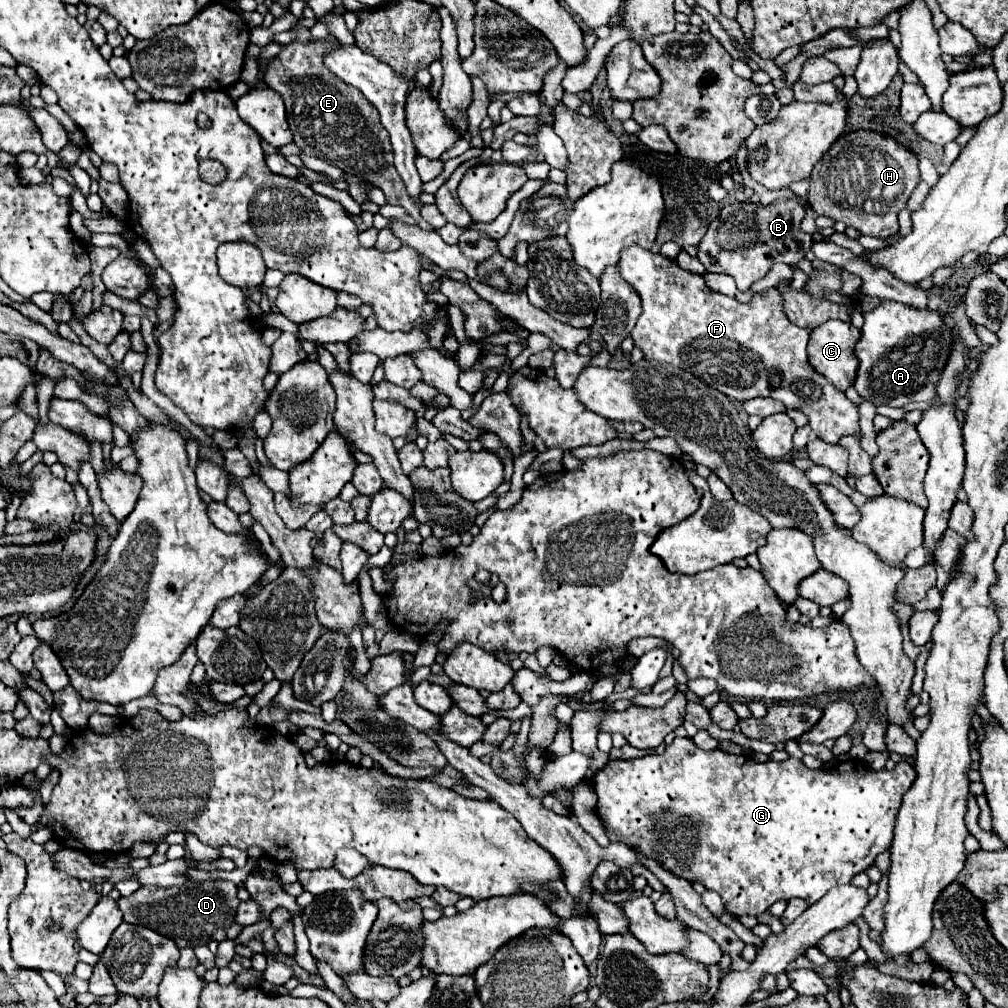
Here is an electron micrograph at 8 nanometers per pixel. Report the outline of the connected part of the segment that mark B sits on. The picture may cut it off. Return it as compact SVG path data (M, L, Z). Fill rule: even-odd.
M775 200L769 206L741 202L725 206L709 224L707 234L699 244L697 258L707 268L707 272L729 274L735 278L737 288L747 292L753 282L761 280L769 272L771 264L797 264L805 258L813 238L799 228L803 214L803 206L797 200Z

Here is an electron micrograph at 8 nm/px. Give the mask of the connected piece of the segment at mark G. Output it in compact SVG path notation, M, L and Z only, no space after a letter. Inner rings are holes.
M675 738L673 744L669 744L663 754L641 756L633 760L609 760L603 768L599 768L593 774L593 778L589 778L589 784L593 786L597 794L595 812L609 840L617 840L617 842L627 844L629 848L637 848L641 850L641 854L645 854L645 858L661 860L665 870L673 870L673 874L677 874L679 878L685 878L687 882L699 882L707 890L717 892L719 896L723 896L727 912L739 918L745 914L759 916L777 900L805 898L813 904L821 900L827 894L827 890L831 890L833 886L849 884L857 872L863 872L865 868L873 864L879 852L889 850L891 840L893 840L893 830L895 830L895 816L901 806L901 798L911 788L913 780L915 780L915 770L907 762L897 764L895 770L891 772L889 770L875 772L875 770L869 770L861 760L849 760L849 762L841 762L837 768L829 772L821 772L821 770L805 768L805 764L797 758L789 758L785 762L763 762L761 764L761 762L755 762L751 756L735 756L735 754L723 752L721 748L705 752L691 738Z

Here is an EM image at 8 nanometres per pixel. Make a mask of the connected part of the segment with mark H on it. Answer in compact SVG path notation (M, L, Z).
M871 130L849 132L815 164L807 202L817 214L857 228L861 234L885 240L899 232L897 214L905 208L911 192L921 182L917 162L913 152L889 136Z

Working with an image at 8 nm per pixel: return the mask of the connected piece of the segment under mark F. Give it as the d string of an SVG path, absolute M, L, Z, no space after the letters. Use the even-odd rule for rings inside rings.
M641 246L625 248L617 262L617 270L621 278L633 290L637 290L643 302L643 314L631 330L633 346L643 350L643 358L683 368L701 378L701 382L727 394L735 402L771 396L783 402L787 408L797 408L809 418L813 432L829 444L837 444L841 436L859 434L857 404L847 400L841 390L831 386L831 382L807 362L805 348L809 342L809 330L795 326L785 316L781 292L777 288L755 294L751 302L741 304L729 296L709 290L703 282L703 276L687 272L679 268L675 260L669 260L663 254L653 254L651 250L645 250Z

